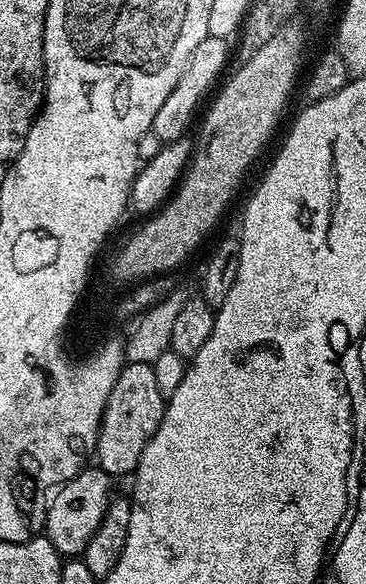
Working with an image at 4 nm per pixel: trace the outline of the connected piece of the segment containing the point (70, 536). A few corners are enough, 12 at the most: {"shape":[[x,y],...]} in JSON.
{"shape":[[84,468],[53,491],[44,537],[78,556],[112,497],[111,475]]}

